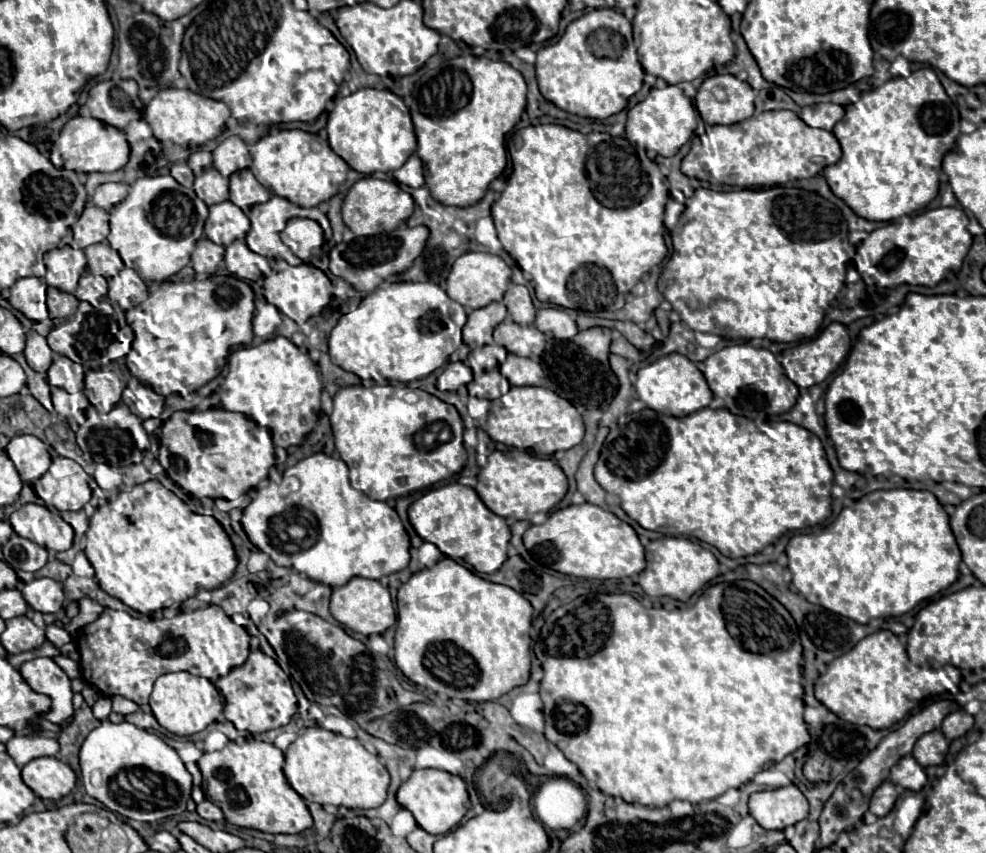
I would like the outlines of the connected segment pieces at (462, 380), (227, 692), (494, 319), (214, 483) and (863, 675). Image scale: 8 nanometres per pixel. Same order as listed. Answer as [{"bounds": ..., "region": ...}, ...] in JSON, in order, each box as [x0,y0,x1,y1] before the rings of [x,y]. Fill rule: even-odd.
[{"bounds":[436,361,472,391],"region":[[[458,361],[458,363],[448,363],[444,367],[444,371],[436,381],[436,387],[440,391],[456,391],[460,385],[466,385],[470,381],[472,381],[472,369],[462,361]]]},{"bounds":[216,636,298,733],"region":[[[252,636],[250,648],[256,651],[250,653],[244,665],[234,667],[226,677],[220,677],[216,681],[216,687],[224,697],[224,717],[230,723],[234,723],[236,729],[250,731],[250,733],[264,733],[264,731],[288,725],[292,715],[298,709],[292,685],[286,683],[288,675],[280,669],[280,665],[272,657],[264,655],[258,649],[259,644],[259,639]]]},{"bounds":[462,303,508,349],"region":[[[490,303],[490,305],[482,307],[482,309],[470,311],[468,323],[462,329],[464,343],[470,349],[476,349],[476,347],[484,347],[484,345],[494,343],[492,341],[492,331],[506,317],[508,317],[508,313],[506,307],[504,307],[504,303]]]},{"bounds":[160,407,274,499],"region":[[[216,407],[208,411],[176,411],[160,431],[160,465],[176,485],[198,499],[238,499],[266,479],[268,469],[274,465],[270,433],[240,413]]]},{"bounds":[814,631,961,729],"region":[[[876,631],[848,653],[836,657],[826,673],[818,677],[814,689],[816,699],[840,715],[840,719],[872,729],[890,729],[926,697],[940,693],[956,695],[961,680],[960,670],[952,665],[932,669],[913,664],[906,655],[906,647],[892,631]]]}]

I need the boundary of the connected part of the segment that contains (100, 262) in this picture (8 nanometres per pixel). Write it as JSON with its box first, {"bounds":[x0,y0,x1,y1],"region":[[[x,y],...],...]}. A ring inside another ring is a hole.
{"bounds":[84,243,124,277],"region":[[[96,243],[84,249],[86,253],[87,268],[94,275],[102,275],[102,277],[114,277],[116,273],[120,273],[124,269],[124,263],[118,255],[118,251],[114,251],[108,243]]]}

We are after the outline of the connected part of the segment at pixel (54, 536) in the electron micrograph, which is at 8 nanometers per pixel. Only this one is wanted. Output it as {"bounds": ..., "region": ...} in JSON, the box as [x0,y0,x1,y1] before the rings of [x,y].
{"bounds":[8,503,72,551],"region":[[[26,503],[18,507],[8,521],[20,537],[26,537],[50,551],[66,551],[72,547],[72,527],[44,505]]]}

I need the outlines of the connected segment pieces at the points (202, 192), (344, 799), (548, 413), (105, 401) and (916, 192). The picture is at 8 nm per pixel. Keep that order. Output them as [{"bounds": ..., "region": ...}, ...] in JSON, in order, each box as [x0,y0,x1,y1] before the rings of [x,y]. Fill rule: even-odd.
[{"bounds":[194,167,228,207],"region":[[[210,167],[200,177],[196,177],[194,191],[208,207],[222,203],[228,199],[228,179],[222,177],[214,167]]]},{"bounds":[284,727,390,809],"region":[[[308,727],[298,733],[284,755],[284,775],[304,801],[336,807],[342,805],[348,809],[372,809],[380,807],[386,799],[390,775],[380,757],[368,753],[358,739],[348,739],[322,727]]]},{"bounds":[486,387,584,455],"region":[[[512,387],[508,393],[490,401],[486,433],[508,447],[532,449],[536,455],[554,455],[560,449],[570,449],[578,445],[584,437],[582,415],[578,419],[576,407],[558,397],[546,387]]]},{"bounds":[84,368,125,413],"region":[[[108,368],[90,369],[84,377],[84,393],[98,413],[108,413],[121,400],[125,386]]]},{"bounds":[824,67,960,221],"region":[[[922,67],[910,77],[894,77],[884,85],[862,93],[860,101],[846,105],[844,109],[844,119],[834,127],[834,135],[842,145],[842,157],[836,165],[824,169],[832,193],[868,221],[890,221],[924,209],[938,193],[942,157],[954,147],[960,135],[958,107],[946,95],[936,73],[930,67]]]}]

